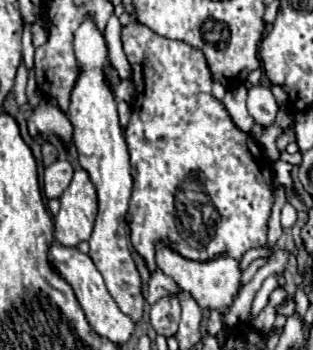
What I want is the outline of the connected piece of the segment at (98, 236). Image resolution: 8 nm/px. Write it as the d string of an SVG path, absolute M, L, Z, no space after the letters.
M90 17L78 27L74 35L74 49L80 65L80 77L72 91L72 99L66 115L74 125L74 145L78 149L80 165L84 171L88 171L98 193L98 217L94 223L92 237L88 241L90 245L88 255L94 261L96 269L102 273L108 293L112 295L120 311L132 317L132 321L136 323L142 319L144 297L140 291L140 275L128 251L126 223L124 223L124 217L128 213L130 193L132 193L128 145L124 141L124 131L118 123L114 93L106 85L106 75L104 75L104 67L108 65L106 41Z

